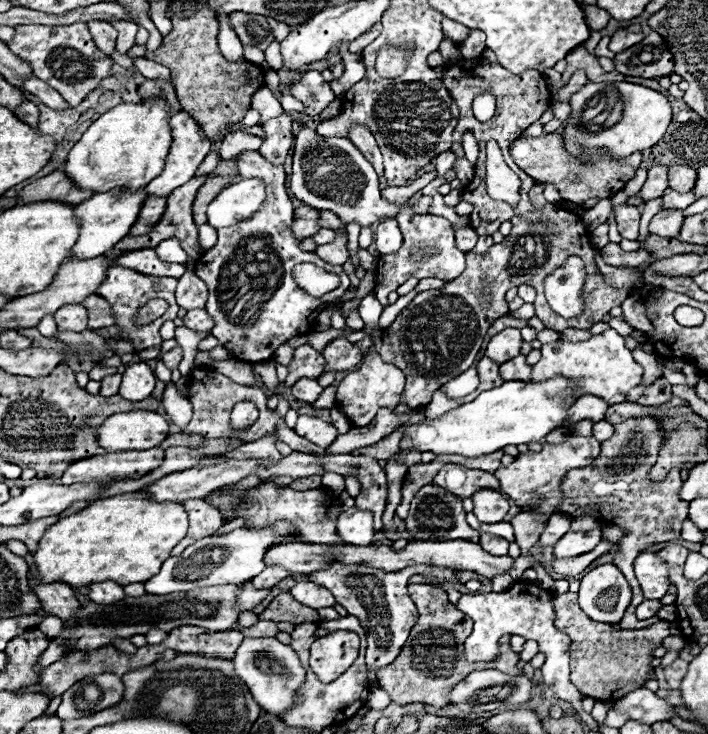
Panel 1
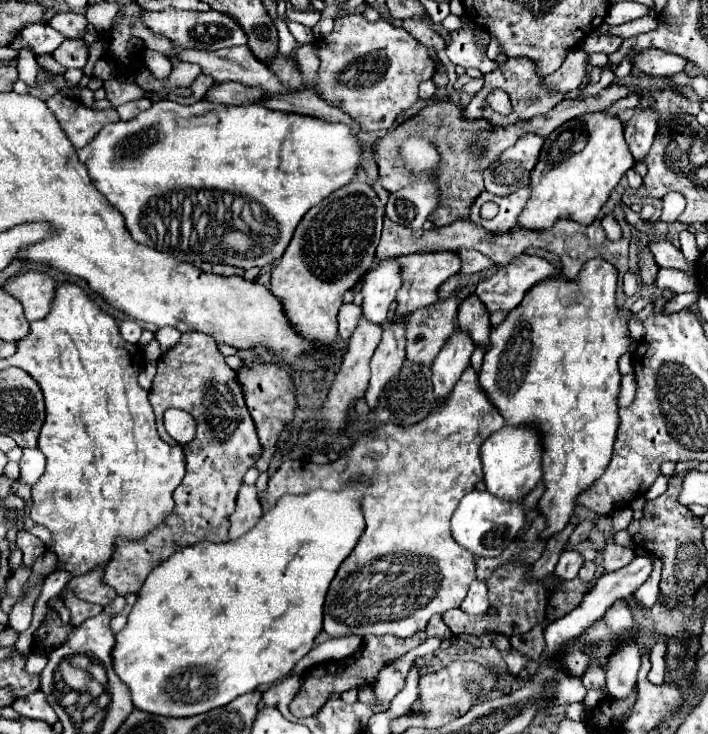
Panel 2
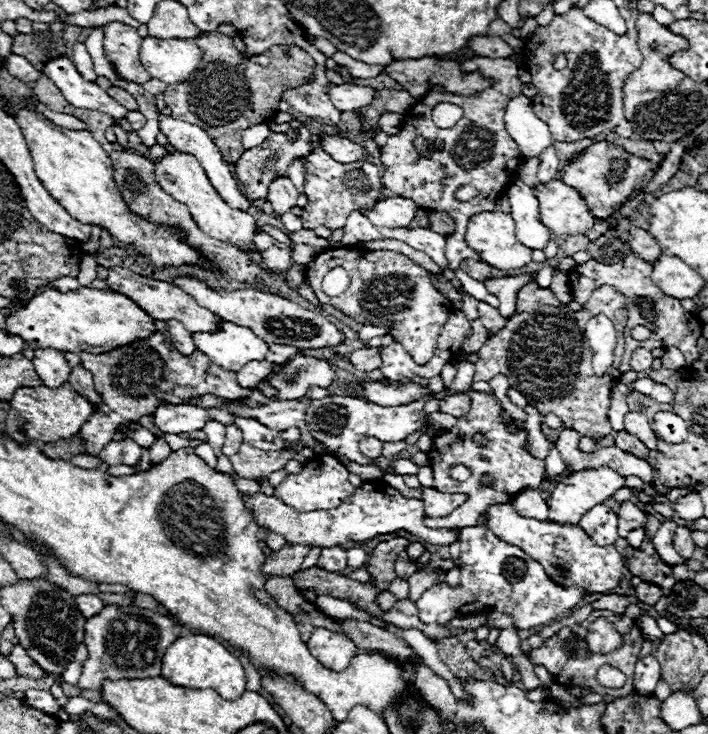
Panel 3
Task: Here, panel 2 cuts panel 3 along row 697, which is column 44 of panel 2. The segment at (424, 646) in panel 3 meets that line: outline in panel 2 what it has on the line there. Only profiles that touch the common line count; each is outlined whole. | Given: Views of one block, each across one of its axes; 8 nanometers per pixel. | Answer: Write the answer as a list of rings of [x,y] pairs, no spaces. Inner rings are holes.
[[[24,448],[22,460],[20,460],[20,480],[24,484],[34,486],[44,474],[44,464],[46,464],[46,458],[40,452],[40,448]]]

